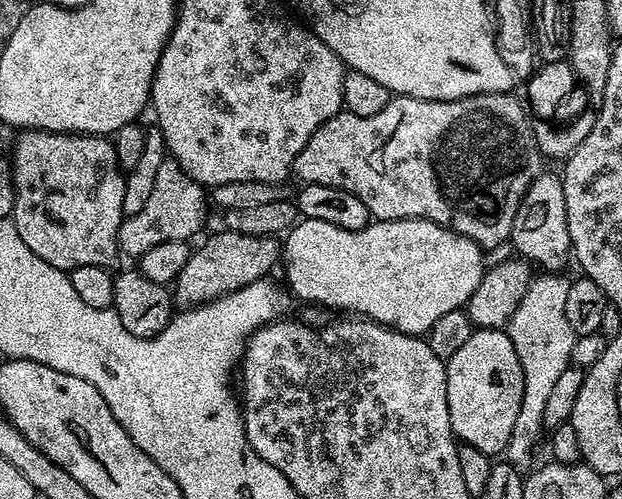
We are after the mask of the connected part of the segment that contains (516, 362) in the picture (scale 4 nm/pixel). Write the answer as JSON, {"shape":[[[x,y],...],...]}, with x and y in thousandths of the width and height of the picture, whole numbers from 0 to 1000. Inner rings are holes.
{"shape":[[[773,657],[759,663],[754,685],[748,685],[748,693],[741,693],[741,701],[735,701],[735,709],[728,709],[728,717],[717,723],[719,733],[719,804],[722,806],[722,846],[725,862],[732,870],[733,884],[749,886],[767,894],[767,902],[773,902],[773,910],[796,918],[799,910],[814,908],[815,888],[818,886],[818,870],[825,870],[825,852],[831,848],[831,822],[838,822],[838,798],[841,796],[841,743],[838,741],[838,717],[831,717],[831,701],[825,701],[825,685],[815,675],[814,663],[807,657]]]}

